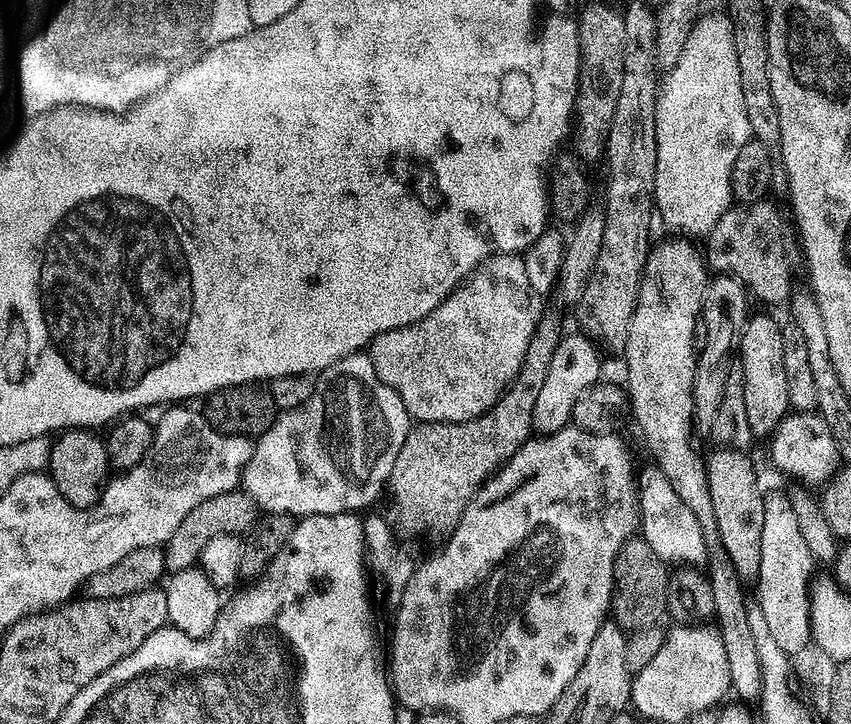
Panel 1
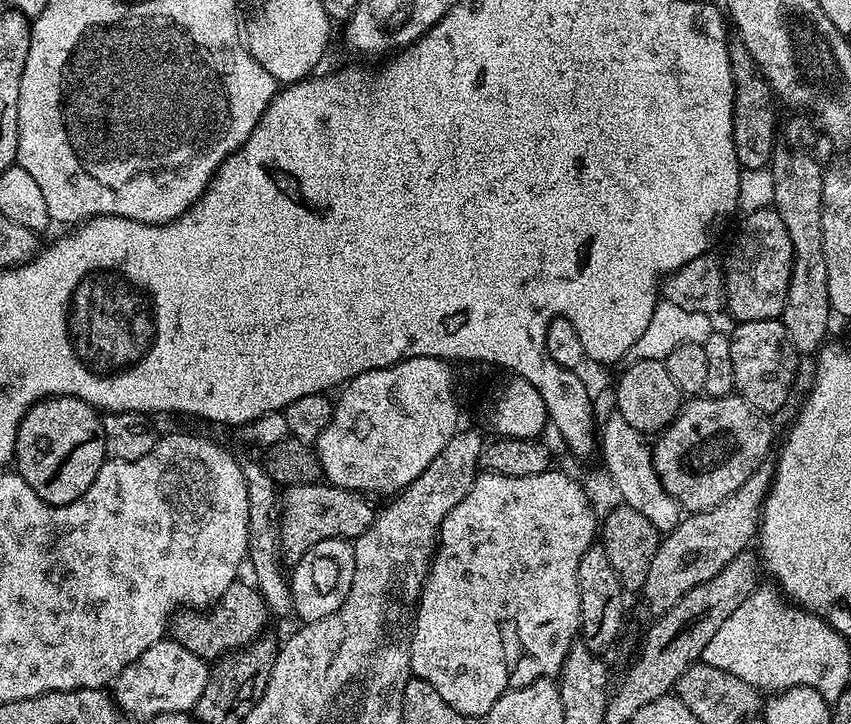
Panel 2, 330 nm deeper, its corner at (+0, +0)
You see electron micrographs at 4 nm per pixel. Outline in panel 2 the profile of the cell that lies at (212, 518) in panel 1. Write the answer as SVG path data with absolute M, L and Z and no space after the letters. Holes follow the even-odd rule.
M327 482L315 484L293 484L285 487L282 492L282 503L278 508L278 548L283 559L290 562L289 565L299 564L309 550L318 546L323 540L355 541L371 526L374 519L373 501L367 495L358 492L347 492L345 488L335 488Z

